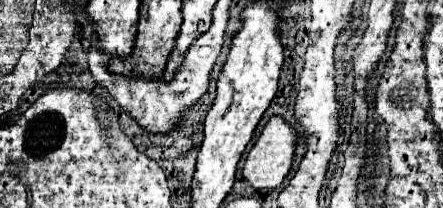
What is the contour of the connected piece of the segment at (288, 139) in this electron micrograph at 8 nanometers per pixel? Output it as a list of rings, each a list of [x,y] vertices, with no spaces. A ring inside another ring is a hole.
[[[271,116],[267,120],[267,124],[263,126],[261,136],[253,144],[253,148],[251,148],[251,152],[249,152],[247,160],[245,160],[243,178],[255,190],[275,190],[291,170],[293,152],[295,152],[295,132],[291,130],[291,126],[281,116]]]

